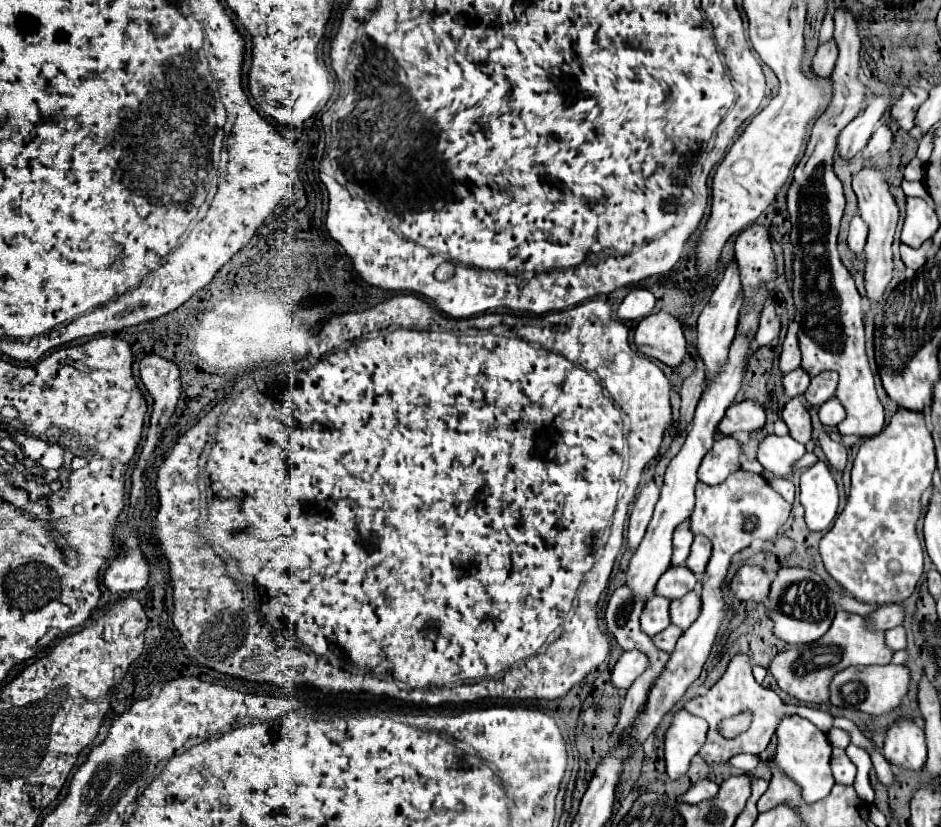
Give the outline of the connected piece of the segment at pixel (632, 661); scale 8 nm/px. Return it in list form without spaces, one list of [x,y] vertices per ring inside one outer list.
[[[637,649],[633,651],[625,651],[621,655],[621,659],[617,661],[617,665],[611,671],[611,683],[619,689],[629,689],[633,685],[633,681],[649,667],[647,655],[639,653]]]

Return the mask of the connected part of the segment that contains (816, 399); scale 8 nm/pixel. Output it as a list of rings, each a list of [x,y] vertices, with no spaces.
[[[825,371],[825,373],[819,373],[811,379],[811,385],[809,389],[805,391],[805,397],[807,397],[807,403],[813,405],[813,407],[819,407],[823,405],[827,399],[833,397],[835,389],[837,389],[837,381],[839,381],[839,375],[835,371]]]

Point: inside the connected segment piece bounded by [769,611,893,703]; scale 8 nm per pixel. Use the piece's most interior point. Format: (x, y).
(805, 672)

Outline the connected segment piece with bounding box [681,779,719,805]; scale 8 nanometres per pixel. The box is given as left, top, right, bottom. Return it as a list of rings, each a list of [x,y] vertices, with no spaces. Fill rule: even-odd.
[[[705,779],[705,781],[697,781],[681,799],[685,803],[689,803],[689,805],[697,805],[697,803],[701,803],[705,799],[715,797],[715,793],[719,793],[719,785]]]

